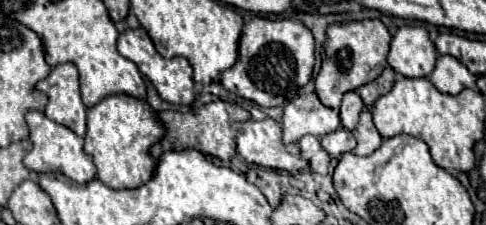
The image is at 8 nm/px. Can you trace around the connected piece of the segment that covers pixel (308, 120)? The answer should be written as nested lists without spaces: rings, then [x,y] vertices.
[[[300,94],[294,96],[284,106],[284,142],[298,142],[302,136],[324,136],[328,132],[334,132],[340,126],[340,114],[328,106],[324,106],[318,96],[312,94]]]

